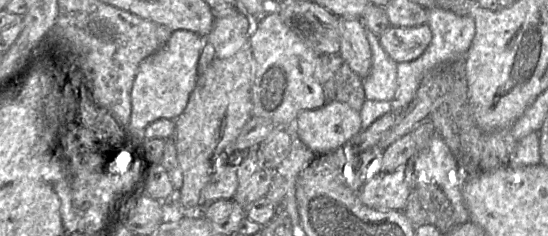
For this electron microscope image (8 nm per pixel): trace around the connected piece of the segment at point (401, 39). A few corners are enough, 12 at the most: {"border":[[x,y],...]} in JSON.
{"border":[[427,24],[391,26],[380,45],[397,63],[420,57],[431,40]]}

